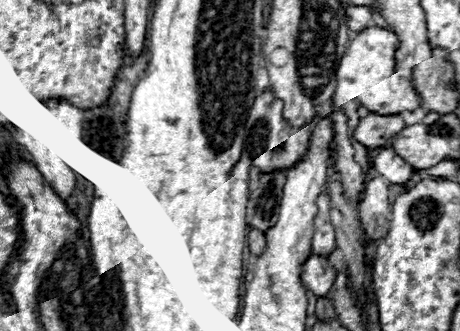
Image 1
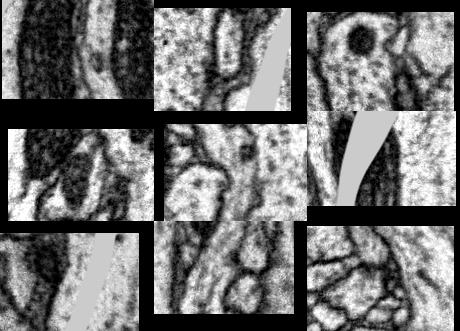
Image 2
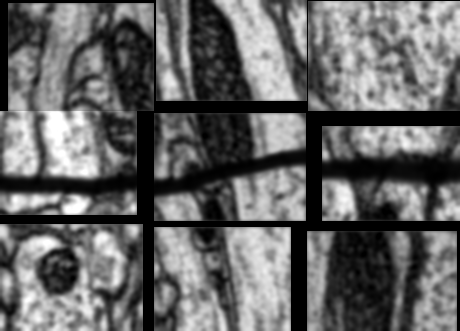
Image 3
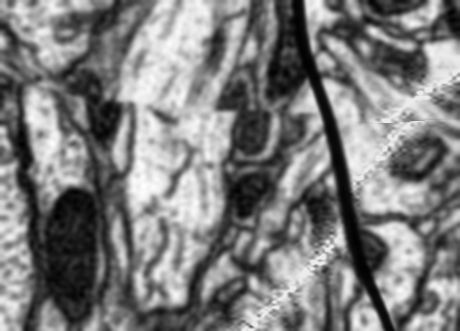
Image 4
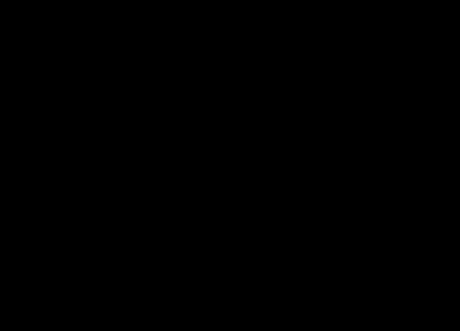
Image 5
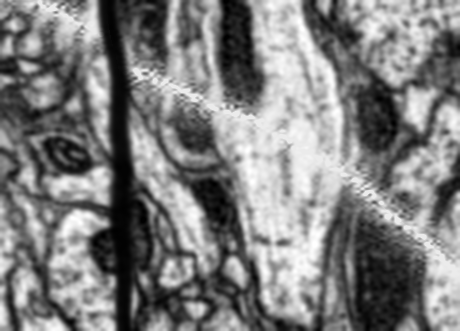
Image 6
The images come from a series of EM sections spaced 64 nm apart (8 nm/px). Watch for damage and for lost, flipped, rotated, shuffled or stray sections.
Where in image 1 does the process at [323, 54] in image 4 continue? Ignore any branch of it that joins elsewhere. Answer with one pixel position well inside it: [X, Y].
[360, 17]

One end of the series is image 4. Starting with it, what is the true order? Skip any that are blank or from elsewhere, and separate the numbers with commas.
4, 6, 3, 1, 2

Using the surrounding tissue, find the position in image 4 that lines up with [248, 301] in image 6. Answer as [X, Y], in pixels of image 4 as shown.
[207, 308]

